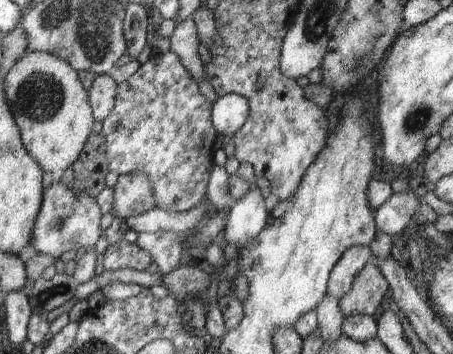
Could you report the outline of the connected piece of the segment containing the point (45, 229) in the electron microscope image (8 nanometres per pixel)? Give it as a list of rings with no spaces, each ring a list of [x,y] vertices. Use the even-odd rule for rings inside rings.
[[[55,181],[43,188],[40,210],[35,218],[29,244],[39,254],[53,259],[60,258],[68,250],[92,249],[102,236],[100,228],[101,208],[97,200],[86,191],[73,193],[62,181]]]

